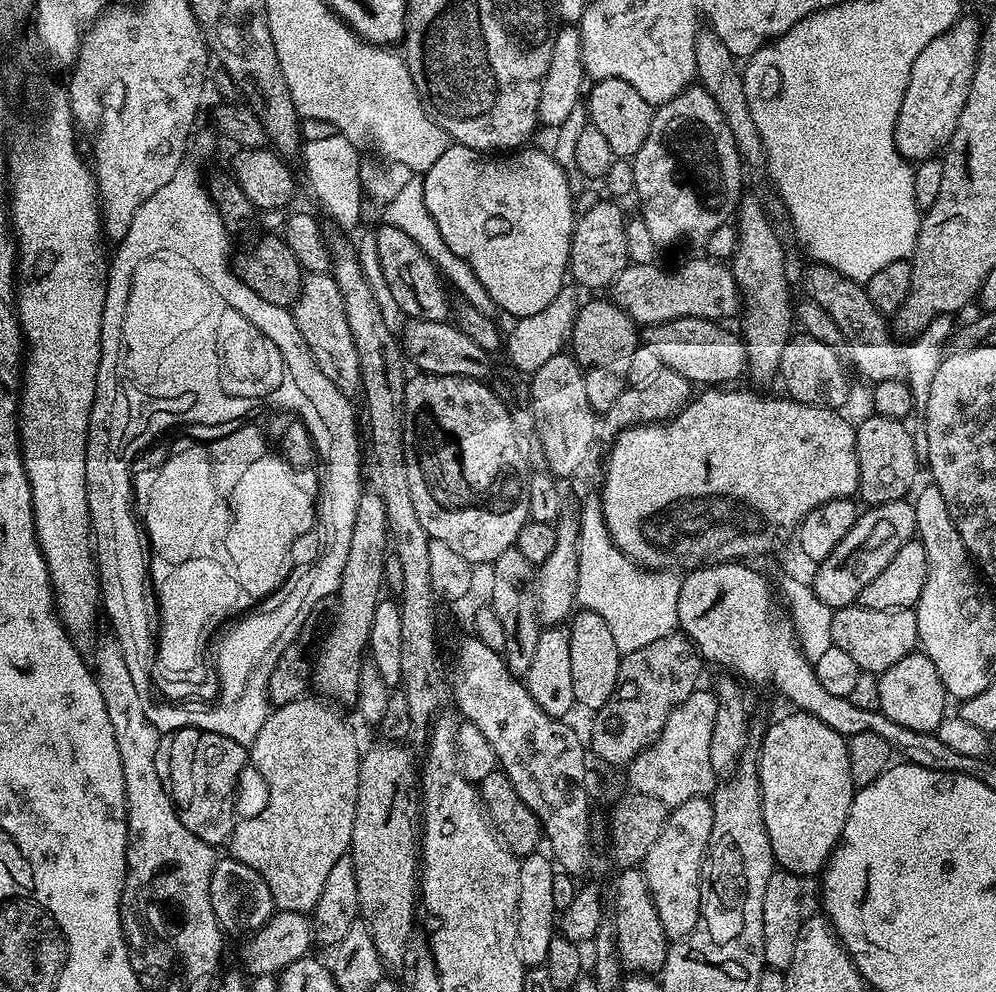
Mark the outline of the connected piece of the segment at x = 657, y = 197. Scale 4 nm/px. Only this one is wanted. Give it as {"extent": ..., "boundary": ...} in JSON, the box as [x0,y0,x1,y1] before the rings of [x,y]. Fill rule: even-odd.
{"extent":[631,86,746,246],"boundary":[[[699,86],[687,87],[670,98],[670,102],[659,105],[653,111],[650,134],[646,134],[642,150],[638,150],[631,161],[634,170],[634,196],[635,199],[640,199],[639,215],[646,222],[646,230],[650,230],[650,238],[654,238],[658,246],[676,244],[679,240],[707,242],[710,234],[718,230],[718,226],[733,219],[745,191],[746,165],[740,158],[734,134],[730,134],[730,126],[726,126],[726,118],[722,118],[718,102],[714,102],[714,98],[710,98],[710,94]]]}

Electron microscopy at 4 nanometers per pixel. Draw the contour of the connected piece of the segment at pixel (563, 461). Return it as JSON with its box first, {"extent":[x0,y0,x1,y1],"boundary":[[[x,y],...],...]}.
{"extent":[530,354,598,478],"boundary":[[[561,354],[550,358],[546,366],[531,373],[530,407],[542,438],[542,450],[546,454],[546,468],[557,478],[572,476],[584,464],[584,459],[592,452],[592,443],[598,432],[598,413],[586,398],[584,369],[571,355]]]}

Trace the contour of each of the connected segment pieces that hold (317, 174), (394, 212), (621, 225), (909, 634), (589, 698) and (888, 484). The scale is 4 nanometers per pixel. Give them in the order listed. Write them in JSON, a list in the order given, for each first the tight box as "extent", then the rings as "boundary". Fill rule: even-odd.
[{"extent":[300,133,364,228],"boundary":[[[340,133],[305,141],[300,151],[304,174],[313,196],[324,207],[325,212],[344,228],[354,227],[362,214],[364,195],[360,176],[362,156],[359,152],[359,147]]]},{"extent":[386,173,497,316],"boundary":[[[413,173],[406,186],[402,186],[402,190],[398,190],[396,197],[387,201],[386,208],[388,208],[387,223],[405,231],[421,247],[421,250],[428,255],[439,271],[448,280],[449,278],[452,279],[453,286],[460,291],[457,293],[463,299],[468,300],[470,306],[474,306],[474,310],[478,310],[484,316],[492,316],[497,311],[496,303],[492,301],[490,294],[486,294],[486,290],[482,286],[482,282],[478,282],[474,270],[462,257],[454,254],[454,250],[450,250],[440,236],[440,231],[436,228],[432,215],[430,215],[424,205],[424,178],[421,173]]]},{"extent":[568,198,630,289],"boundary":[[[608,198],[601,199],[594,210],[586,210],[573,227],[568,266],[571,279],[576,279],[575,283],[581,289],[607,289],[615,281],[616,275],[630,263],[626,254],[626,215],[616,204],[619,203]]]},{"extent":[830,602,920,674],"boundary":[[[857,602],[833,611],[830,638],[833,648],[846,650],[846,654],[858,662],[861,672],[879,674],[894,666],[894,662],[902,662],[906,654],[917,651],[920,635],[913,609],[870,610]]]},{"extent":[567,610,620,710],"boundary":[[[580,610],[571,617],[567,625],[570,634],[570,674],[574,681],[574,698],[579,707],[595,710],[606,706],[614,686],[618,682],[620,652],[606,621],[594,612]]]},{"extent":[855,414,916,506],"boundary":[[[868,414],[861,424],[855,425],[856,453],[858,454],[858,478],[860,479],[859,499],[865,500],[865,505],[875,506],[895,500],[905,499],[913,491],[912,483],[916,480],[916,444],[908,433],[909,425],[903,420],[891,420],[875,414]]]}]

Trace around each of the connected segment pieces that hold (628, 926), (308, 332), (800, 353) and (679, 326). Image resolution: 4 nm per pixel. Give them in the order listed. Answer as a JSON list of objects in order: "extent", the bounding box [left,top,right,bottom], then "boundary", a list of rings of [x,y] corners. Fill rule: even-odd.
[{"extent":[616,867,670,974],"boundary":[[[625,867],[616,876],[616,949],[620,963],[632,974],[656,974],[664,967],[670,941],[652,901],[650,886],[639,867]]]},{"extent":[290,272,362,397],"boundary":[[[314,272],[305,275],[304,284],[300,287],[298,298],[290,311],[318,370],[322,370],[322,374],[326,374],[326,378],[330,378],[330,382],[334,382],[334,386],[338,386],[338,390],[343,396],[355,397],[355,392],[357,395],[362,388],[358,346],[354,346],[354,334],[350,332],[350,322],[346,320],[346,306],[342,302],[342,290],[338,290],[338,282],[334,282],[334,278],[328,272]]]},{"extent":[778,334,849,410],"boundary":[[[793,334],[788,337],[788,341],[786,342],[786,346],[782,350],[782,358],[780,359],[780,371],[778,373],[778,380],[779,383],[784,383],[784,388],[789,397],[791,399],[798,401],[799,404],[809,404],[810,406],[814,406],[815,408],[830,408],[833,410],[840,410],[843,409],[843,404],[847,402],[848,400],[848,372],[849,369],[846,367],[845,361],[842,359],[840,361],[840,356],[838,353],[836,353],[837,349],[833,347],[833,345],[827,344],[826,342],[822,342],[818,338],[814,338],[813,336],[806,336],[803,334]]]},{"extent":[642,318,748,386],"boundary":[[[674,318],[670,322],[645,327],[642,340],[658,354],[664,368],[682,374],[682,378],[694,386],[728,386],[731,380],[747,373],[748,355],[743,339],[724,327],[728,326],[714,320]]]}]

